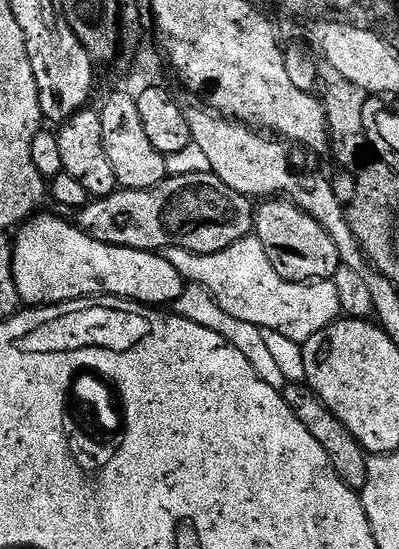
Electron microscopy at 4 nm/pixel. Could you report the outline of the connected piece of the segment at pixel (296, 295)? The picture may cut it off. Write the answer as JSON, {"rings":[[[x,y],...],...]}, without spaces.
{"rings":[[[254,234],[246,236],[241,242],[233,242],[233,246],[213,254],[197,254],[180,248],[165,248],[161,254],[165,262],[177,266],[184,281],[205,286],[205,290],[213,294],[217,306],[221,306],[221,310],[226,310],[228,314],[233,314],[233,318],[241,318],[241,322],[253,322],[253,326],[261,329],[277,330],[277,334],[285,334],[285,338],[293,338],[293,342],[298,344],[306,344],[309,338],[313,338],[313,334],[317,334],[317,330],[325,330],[325,326],[340,319],[341,301],[337,298],[334,280],[290,284],[285,278],[281,278],[281,274],[277,274],[277,270],[273,270],[273,262],[269,262],[265,246],[261,246],[258,236]]]}

